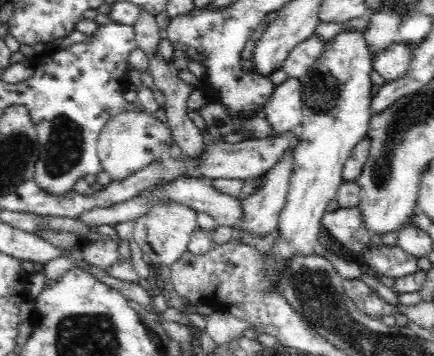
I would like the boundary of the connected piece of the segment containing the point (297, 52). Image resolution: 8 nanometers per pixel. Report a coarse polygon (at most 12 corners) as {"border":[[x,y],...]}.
{"border":[[316,35],[300,42],[281,64],[289,78],[301,78],[321,54]]}

